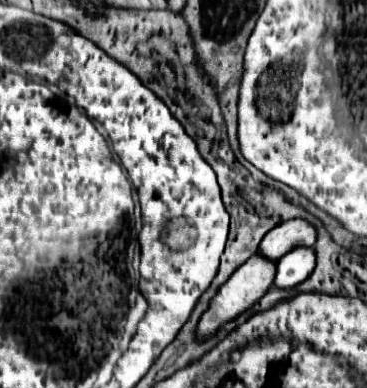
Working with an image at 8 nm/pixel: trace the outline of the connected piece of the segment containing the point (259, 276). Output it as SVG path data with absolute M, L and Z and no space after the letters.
M255 253L253 257L249 257L249 261L245 261L231 277L227 283L221 285L219 293L211 299L211 305L209 309L203 313L199 325L197 325L197 335L203 339L203 337L209 337L213 335L223 323L235 319L239 313L247 311L257 299L261 299L265 295L265 291L273 285L275 281L275 269L277 269L277 263L275 261L267 261L267 257Z

